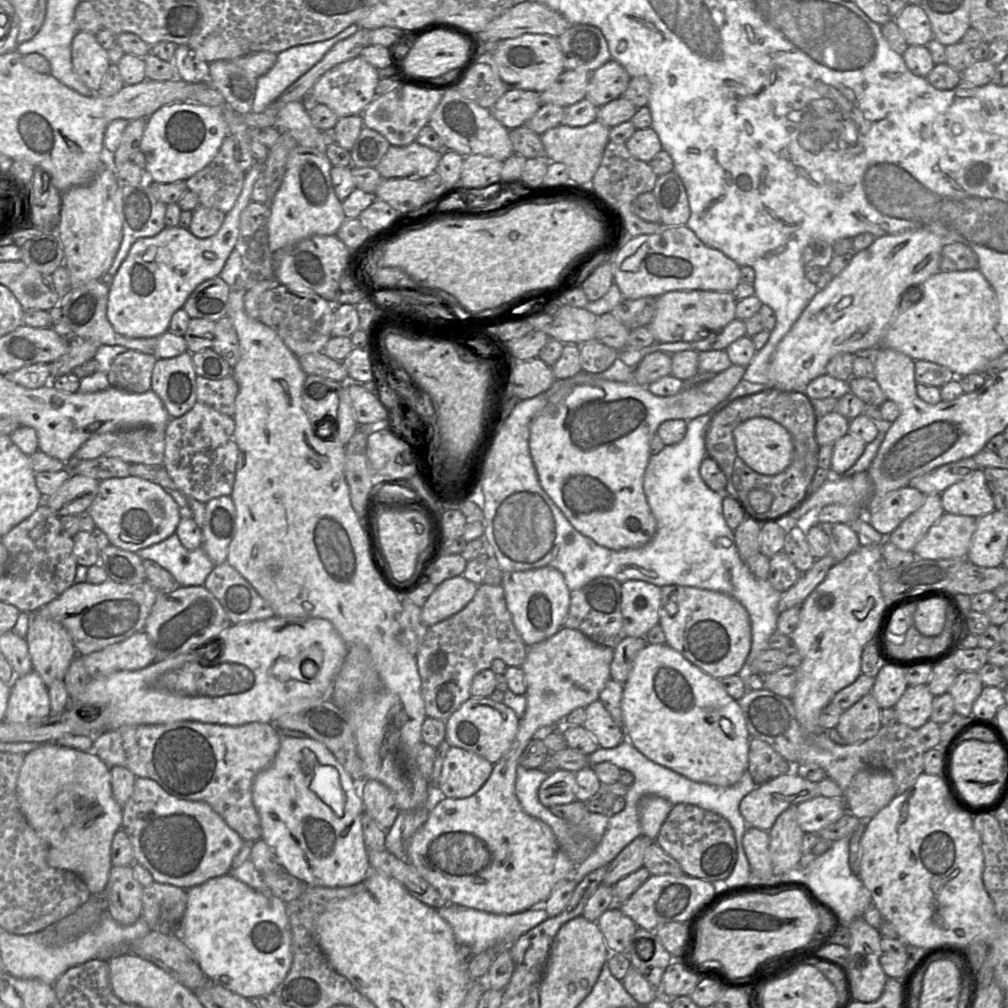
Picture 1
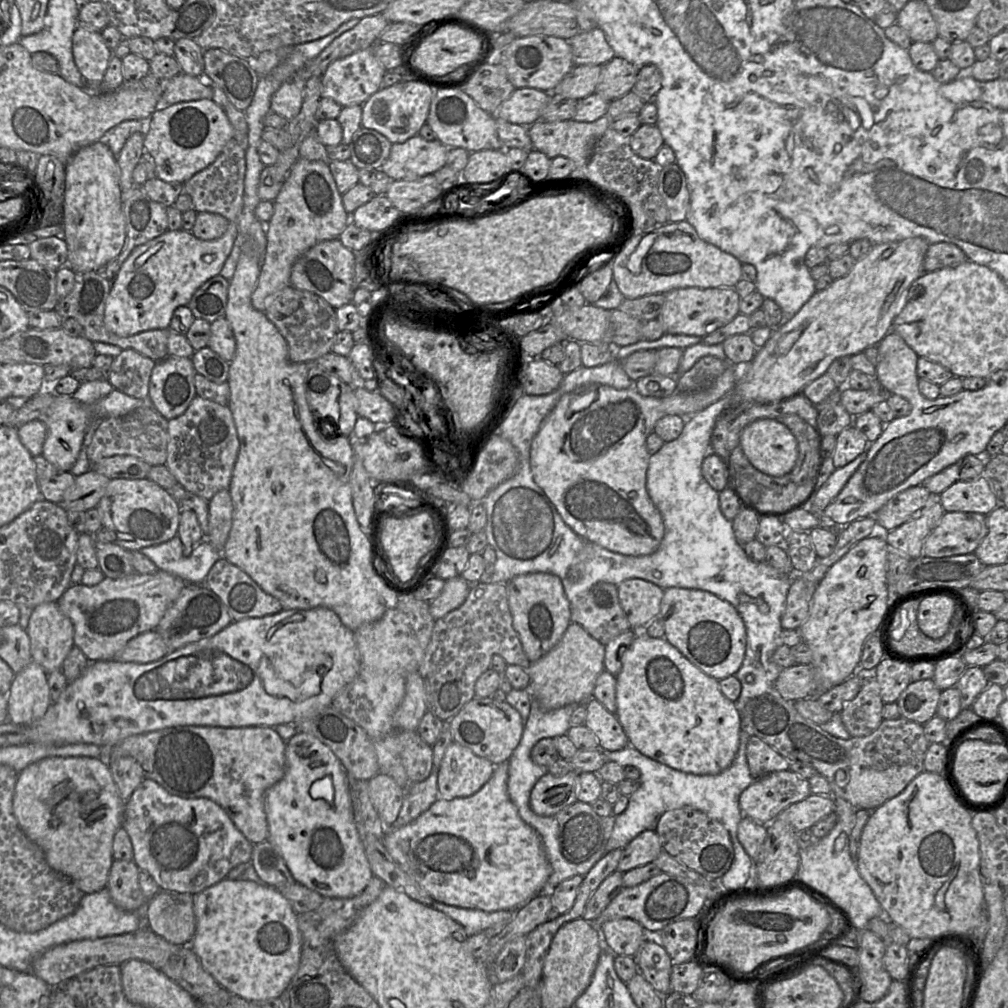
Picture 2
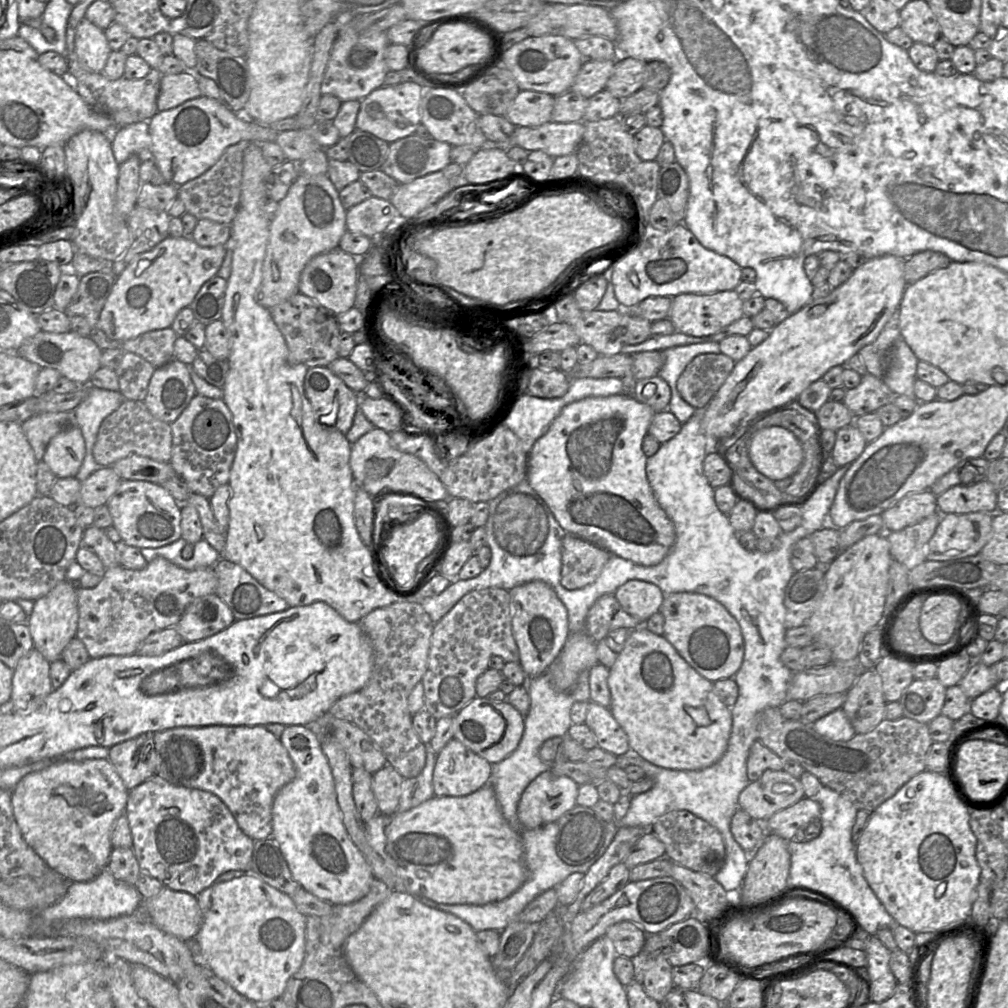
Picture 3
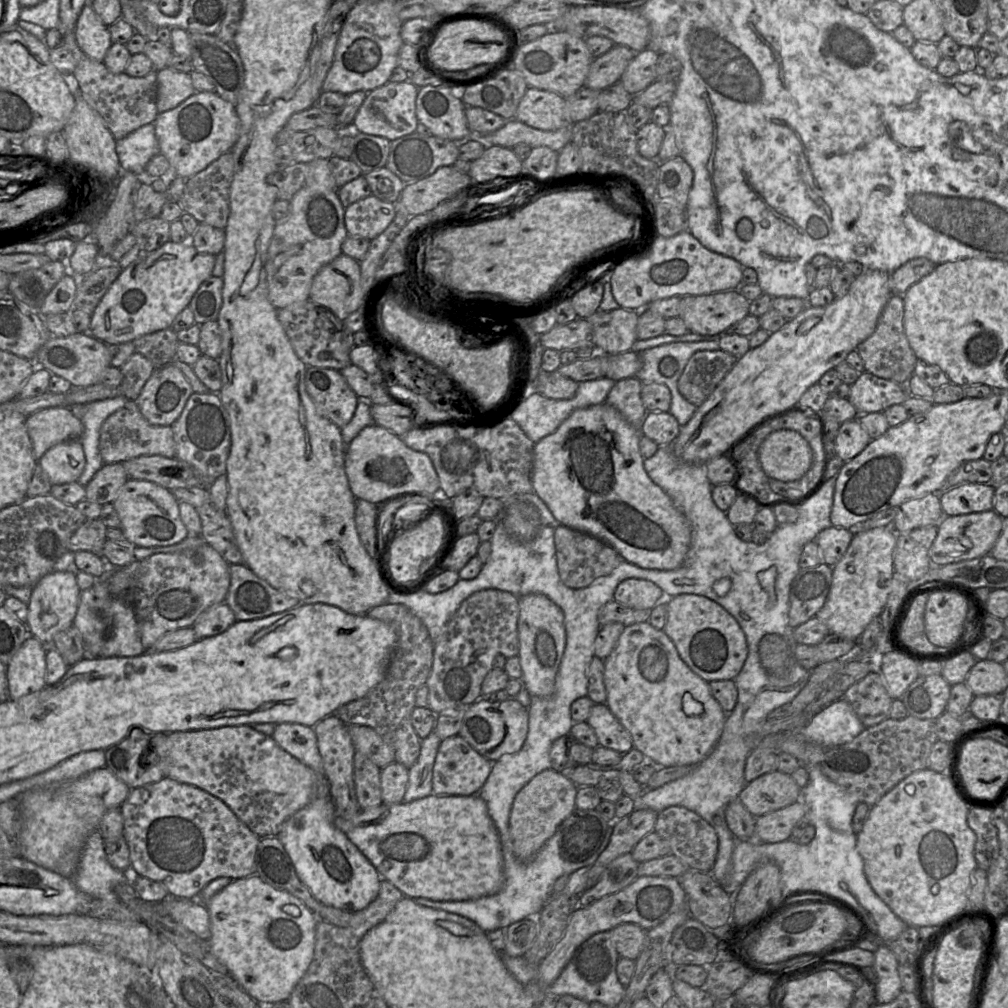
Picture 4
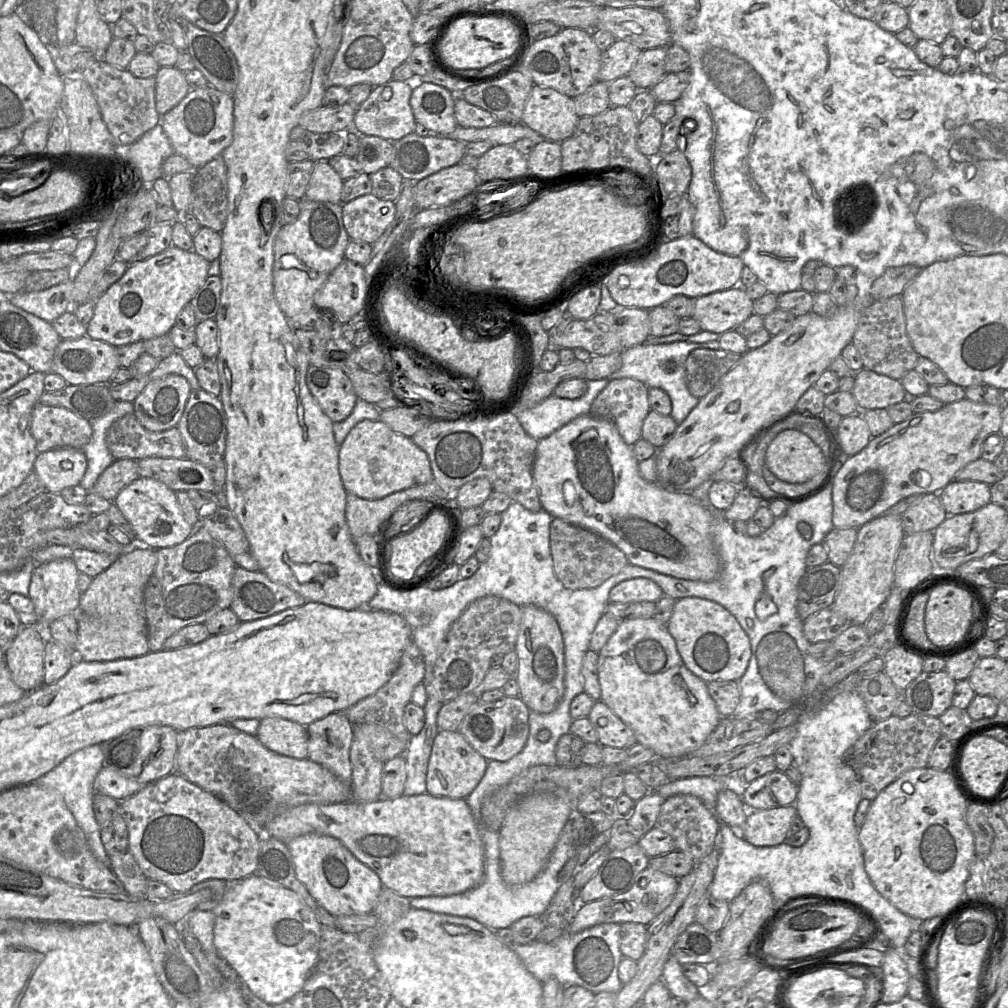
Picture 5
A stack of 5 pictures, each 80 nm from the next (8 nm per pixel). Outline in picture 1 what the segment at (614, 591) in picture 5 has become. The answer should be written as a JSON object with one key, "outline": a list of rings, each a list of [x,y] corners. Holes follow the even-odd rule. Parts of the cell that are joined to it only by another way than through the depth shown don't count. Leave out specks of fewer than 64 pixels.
{"outline":[[[642,580],[621,583],[624,637],[645,637],[659,624],[660,587]]]}

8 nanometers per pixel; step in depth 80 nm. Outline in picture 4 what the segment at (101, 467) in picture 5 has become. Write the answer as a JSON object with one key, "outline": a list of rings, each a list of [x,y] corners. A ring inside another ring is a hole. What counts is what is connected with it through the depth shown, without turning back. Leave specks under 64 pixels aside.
{"outline":[[[125,396],[110,399],[97,400],[88,404],[72,405],[72,413],[77,416],[84,425],[84,432],[80,437],[85,453],[86,464],[77,480],[82,486],[86,486],[95,473],[104,465],[99,452],[100,428],[106,418],[121,409],[129,401]]]}

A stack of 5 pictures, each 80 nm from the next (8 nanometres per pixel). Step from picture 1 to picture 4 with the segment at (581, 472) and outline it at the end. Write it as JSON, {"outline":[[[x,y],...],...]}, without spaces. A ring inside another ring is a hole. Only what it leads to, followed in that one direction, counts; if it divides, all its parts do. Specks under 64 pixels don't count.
{"outline":[[[606,402],[574,410],[555,432],[535,443],[533,491],[562,525],[607,543],[624,561],[644,569],[674,570],[686,560],[692,530],[688,519],[670,496],[647,475],[639,450],[641,436],[639,428],[633,427]]]}

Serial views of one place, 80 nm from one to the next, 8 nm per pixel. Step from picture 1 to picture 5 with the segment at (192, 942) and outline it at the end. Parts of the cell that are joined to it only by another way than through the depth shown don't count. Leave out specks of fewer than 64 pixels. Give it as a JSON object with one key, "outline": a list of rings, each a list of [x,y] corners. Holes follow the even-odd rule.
{"outline":[[[256,873],[243,878],[242,880],[231,881],[212,912],[215,914],[214,945],[218,955],[226,960],[226,962],[238,973],[250,991],[266,1004],[273,1006],[285,1001],[291,1001],[292,998],[301,991],[317,962],[322,928],[314,913],[305,905],[300,896],[288,888],[270,883]]]}

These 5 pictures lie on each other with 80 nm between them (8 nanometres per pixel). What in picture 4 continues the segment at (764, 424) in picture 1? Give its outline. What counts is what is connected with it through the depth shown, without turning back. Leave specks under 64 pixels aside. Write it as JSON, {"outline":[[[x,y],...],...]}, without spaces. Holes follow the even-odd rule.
{"outline":[[[795,430],[769,431],[757,439],[762,440],[757,450],[758,460],[769,478],[783,482],[796,481],[802,478],[810,469],[813,456],[812,449],[799,432]]]}

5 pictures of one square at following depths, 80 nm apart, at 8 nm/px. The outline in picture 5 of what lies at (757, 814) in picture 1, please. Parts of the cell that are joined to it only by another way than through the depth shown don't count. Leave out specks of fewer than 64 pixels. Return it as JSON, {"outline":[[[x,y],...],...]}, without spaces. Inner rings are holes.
{"outline":[[[773,771],[745,786],[742,800],[748,810],[766,810],[795,804],[798,785],[785,773]]]}

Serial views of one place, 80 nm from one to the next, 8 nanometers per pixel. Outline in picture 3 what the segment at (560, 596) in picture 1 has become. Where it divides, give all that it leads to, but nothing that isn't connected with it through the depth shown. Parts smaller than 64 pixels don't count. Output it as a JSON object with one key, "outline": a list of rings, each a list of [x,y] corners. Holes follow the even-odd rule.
{"outline":[[[540,580],[524,583],[508,591],[512,601],[512,632],[519,649],[519,663],[528,678],[541,676],[559,655],[570,633],[567,609],[553,588]]]}

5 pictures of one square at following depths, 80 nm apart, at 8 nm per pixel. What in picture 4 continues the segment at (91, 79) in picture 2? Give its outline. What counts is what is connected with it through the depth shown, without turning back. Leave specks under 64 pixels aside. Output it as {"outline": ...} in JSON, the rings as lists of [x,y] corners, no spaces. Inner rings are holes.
{"outline":[[[89,2],[83,7],[78,17],[75,38],[81,51],[99,62],[104,61],[112,45],[109,26],[103,23]]]}

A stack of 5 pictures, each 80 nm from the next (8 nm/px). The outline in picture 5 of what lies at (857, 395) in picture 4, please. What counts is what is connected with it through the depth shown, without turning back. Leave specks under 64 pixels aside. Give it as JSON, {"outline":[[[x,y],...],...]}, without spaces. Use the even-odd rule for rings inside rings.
{"outline":[[[863,368],[856,372],[852,394],[859,410],[888,409],[908,396],[901,381]]]}

